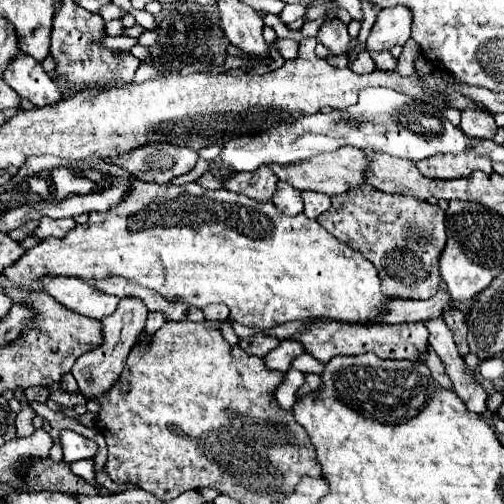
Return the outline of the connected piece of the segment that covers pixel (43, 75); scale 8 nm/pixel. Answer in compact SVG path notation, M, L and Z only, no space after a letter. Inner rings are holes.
M16 55L10 61L10 67L2 73L2 79L20 97L30 99L34 105L52 105L62 99L62 93L54 85L52 77L30 55Z

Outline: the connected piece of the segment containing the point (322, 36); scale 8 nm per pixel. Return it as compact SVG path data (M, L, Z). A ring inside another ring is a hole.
M334 19L332 23L324 23L316 39L334 55L344 55L350 51L350 35L348 35L346 25L340 19Z

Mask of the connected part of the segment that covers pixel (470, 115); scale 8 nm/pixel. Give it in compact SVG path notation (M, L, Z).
M466 109L466 111L462 111L460 129L466 131L466 135L472 135L472 137L492 139L498 127L494 123L494 117L488 111L482 111L482 109Z

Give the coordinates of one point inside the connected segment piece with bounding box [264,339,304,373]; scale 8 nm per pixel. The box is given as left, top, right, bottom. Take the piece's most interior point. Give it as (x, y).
(279, 359)

